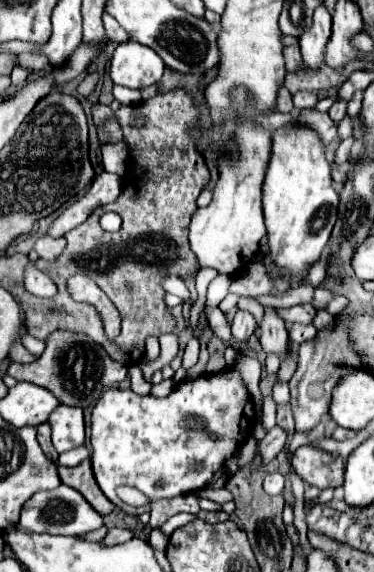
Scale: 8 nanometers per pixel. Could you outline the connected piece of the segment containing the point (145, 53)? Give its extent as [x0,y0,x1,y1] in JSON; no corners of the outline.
[110,41,164,89]

